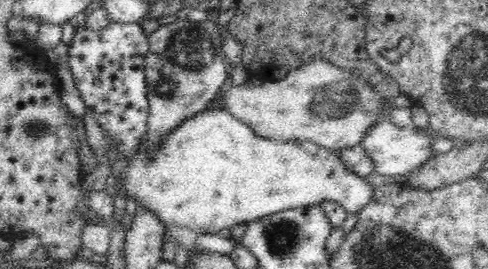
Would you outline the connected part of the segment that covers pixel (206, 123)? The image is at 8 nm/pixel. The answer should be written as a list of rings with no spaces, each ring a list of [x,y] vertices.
[[[210,108],[209,110],[201,112],[201,114],[184,119],[182,124],[180,124],[180,126],[178,126],[178,128],[173,132],[170,132],[170,135],[166,136],[164,139],[166,139],[164,146],[162,146],[156,154],[147,154],[147,152],[145,152],[146,142],[140,146],[138,152],[134,152],[134,154],[128,156],[128,158],[121,158],[121,156],[119,156],[119,154],[117,154],[113,149],[111,143],[108,143],[109,148],[107,154],[110,157],[110,160],[112,160],[111,174],[116,177],[115,188],[126,187],[129,200],[134,199],[138,206],[145,206],[145,208],[154,210],[157,213],[157,216],[165,222],[167,228],[174,226],[174,224],[182,224],[183,226],[188,226],[191,230],[200,232],[200,235],[214,235],[223,229],[231,229],[238,224],[255,222],[266,216],[276,214],[276,212],[283,212],[292,208],[320,205],[322,202],[327,201],[333,201],[334,203],[340,204],[346,210],[346,214],[357,216],[358,212],[360,212],[362,208],[365,208],[366,204],[370,203],[375,192],[375,187],[370,186],[370,184],[366,182],[366,177],[362,177],[362,175],[358,175],[354,169],[350,169],[350,165],[342,159],[342,153],[340,153],[340,150],[326,148],[324,145],[316,143],[316,141],[302,139],[279,141],[272,139],[272,137],[258,135],[250,125],[246,124],[246,121],[238,120],[238,117],[234,117],[230,111],[226,111],[226,108]]]

